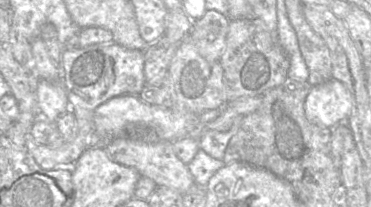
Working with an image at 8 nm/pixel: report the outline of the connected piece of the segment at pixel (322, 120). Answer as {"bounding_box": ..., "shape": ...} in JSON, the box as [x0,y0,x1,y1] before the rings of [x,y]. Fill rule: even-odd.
{"bounding_box":[305,80,354,128],"shape":[[[339,80],[315,86],[305,100],[306,118],[322,127],[334,128],[352,115],[354,97]]]}

